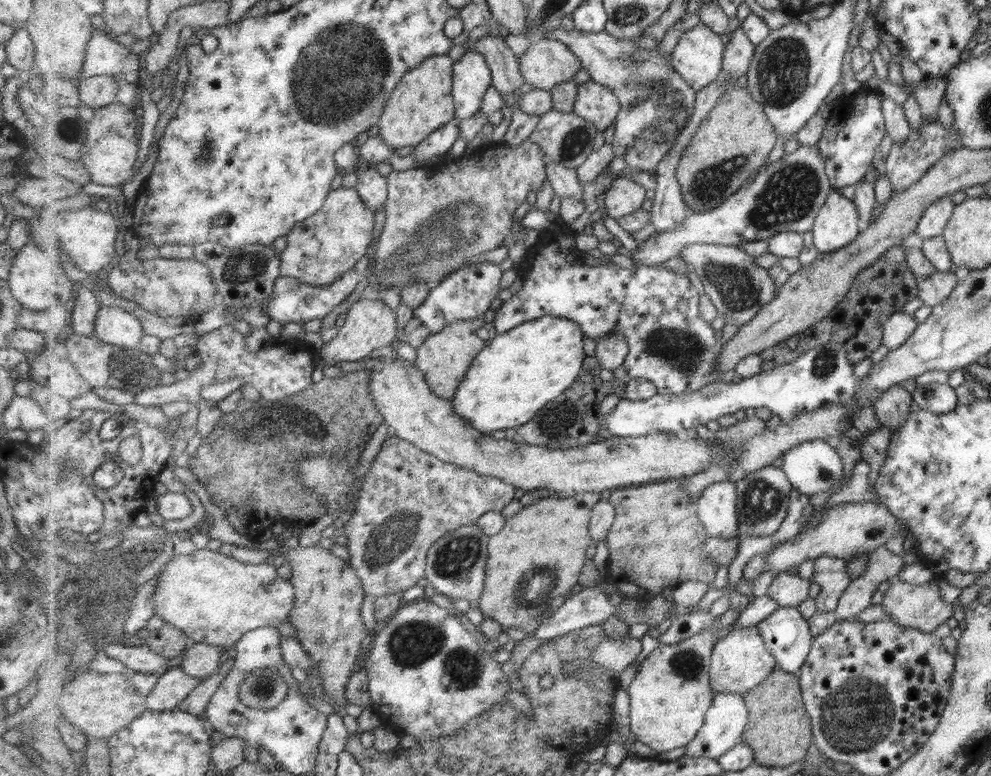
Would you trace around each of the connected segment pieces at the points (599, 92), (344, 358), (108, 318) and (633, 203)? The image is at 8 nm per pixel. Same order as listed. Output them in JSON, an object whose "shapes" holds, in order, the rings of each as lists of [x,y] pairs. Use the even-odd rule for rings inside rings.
{"shapes":[[[[589,81],[579,87],[574,112],[605,132],[611,124],[615,124],[617,115],[622,111],[621,107],[619,97],[612,89]]],[[[364,296],[348,310],[337,336],[326,342],[324,348],[318,351],[318,355],[321,360],[325,360],[324,364],[329,366],[337,367],[339,362],[351,362],[351,360],[360,361],[373,350],[389,346],[398,338],[399,333],[400,325],[396,312],[393,312],[385,302]]],[[[102,307],[96,319],[95,334],[103,342],[139,348],[141,338],[145,337],[144,325],[133,314],[121,307]]],[[[619,176],[604,193],[607,214],[618,221],[628,214],[639,211],[645,199],[652,197],[652,194],[644,185],[637,184],[637,181]]]]}

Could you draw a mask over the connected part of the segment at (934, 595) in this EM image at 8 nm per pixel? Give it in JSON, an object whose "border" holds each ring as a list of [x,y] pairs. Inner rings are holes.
{"border":[[[894,579],[883,587],[880,605],[883,607],[885,618],[907,628],[916,628],[921,632],[931,633],[941,623],[945,623],[951,616],[951,603],[945,603],[939,597],[937,580],[931,579],[925,584],[909,584]]]}

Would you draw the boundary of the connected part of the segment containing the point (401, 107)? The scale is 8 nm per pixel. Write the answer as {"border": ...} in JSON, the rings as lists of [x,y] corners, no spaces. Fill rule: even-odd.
{"border":[[[447,55],[428,57],[417,68],[408,72],[392,92],[385,107],[384,116],[378,124],[379,136],[396,148],[403,146],[416,147],[432,132],[443,128],[448,122],[456,119],[454,100],[453,69],[456,61]]]}

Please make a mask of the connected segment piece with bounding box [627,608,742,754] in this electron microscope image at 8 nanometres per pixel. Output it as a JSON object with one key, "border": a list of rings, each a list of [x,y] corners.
{"border":[[[729,608],[716,617],[711,630],[700,632],[679,644],[660,643],[642,661],[627,692],[630,696],[631,731],[656,754],[687,747],[705,725],[717,692],[712,689],[711,668],[718,632],[740,619],[741,611]]]}

